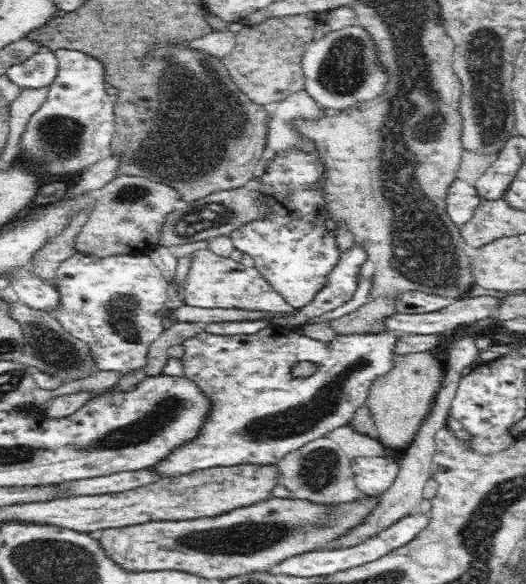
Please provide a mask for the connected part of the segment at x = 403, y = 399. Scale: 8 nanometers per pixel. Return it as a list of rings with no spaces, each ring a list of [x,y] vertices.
[[[430,351],[398,355],[392,359],[392,369],[378,375],[368,391],[366,403],[372,412],[379,441],[386,447],[405,451],[416,431],[432,409],[432,403],[444,373],[444,363]]]

